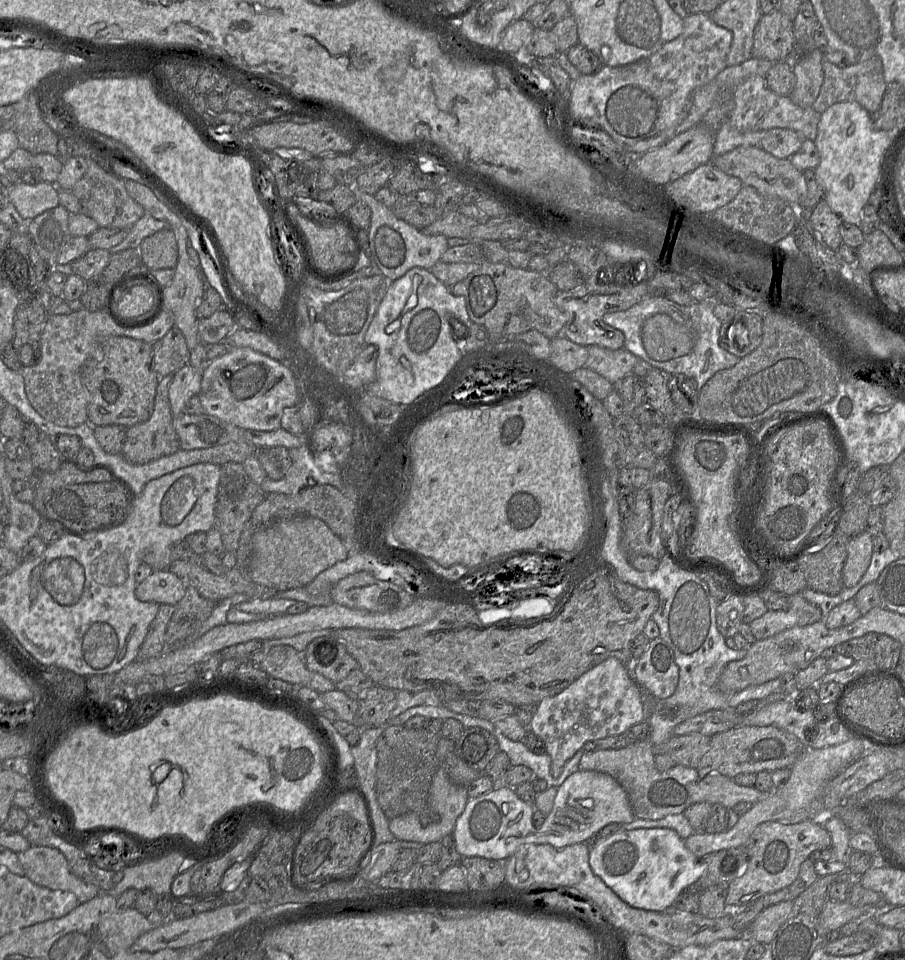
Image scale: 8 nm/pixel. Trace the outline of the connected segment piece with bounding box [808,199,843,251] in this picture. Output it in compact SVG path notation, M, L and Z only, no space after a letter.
M824 199L808 212L808 220L825 245L837 251L843 244L840 235L840 226L843 221L831 210Z

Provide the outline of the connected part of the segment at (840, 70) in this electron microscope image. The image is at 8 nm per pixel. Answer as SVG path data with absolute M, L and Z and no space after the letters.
M871 57L868 60L847 67L838 67L823 58L822 67L824 72L823 84L818 97L812 105L817 113L823 113L828 107L837 102L857 102L870 114L875 114L879 110L887 90L882 62L879 57Z

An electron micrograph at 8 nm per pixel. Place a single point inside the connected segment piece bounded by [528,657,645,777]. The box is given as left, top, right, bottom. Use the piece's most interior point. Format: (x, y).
(605, 701)

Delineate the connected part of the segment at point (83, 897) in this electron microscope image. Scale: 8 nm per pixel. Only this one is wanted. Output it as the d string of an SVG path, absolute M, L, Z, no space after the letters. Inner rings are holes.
M31 845L17 855L25 876L36 885L51 890L70 891L76 895L79 903L87 902L100 893L100 888L96 884L86 883L71 872L65 856L56 848Z

